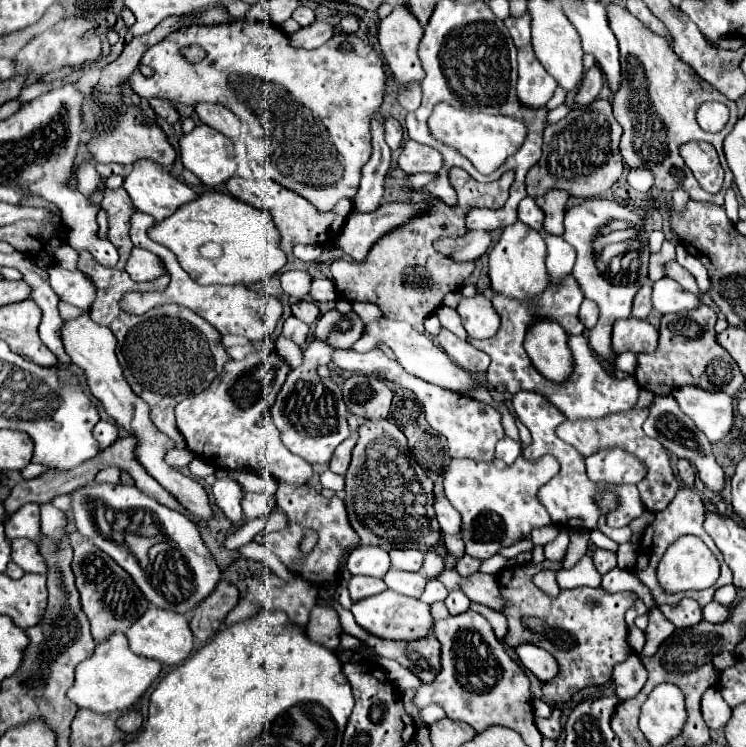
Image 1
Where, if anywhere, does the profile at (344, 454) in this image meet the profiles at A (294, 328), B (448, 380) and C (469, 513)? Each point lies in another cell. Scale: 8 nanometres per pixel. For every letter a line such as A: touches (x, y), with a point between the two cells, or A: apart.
A: apart
B: apart
C: apart

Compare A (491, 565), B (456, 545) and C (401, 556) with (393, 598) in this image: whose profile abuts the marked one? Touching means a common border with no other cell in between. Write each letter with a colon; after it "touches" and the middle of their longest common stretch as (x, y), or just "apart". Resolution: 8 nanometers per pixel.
A: apart
B: apart
C: apart

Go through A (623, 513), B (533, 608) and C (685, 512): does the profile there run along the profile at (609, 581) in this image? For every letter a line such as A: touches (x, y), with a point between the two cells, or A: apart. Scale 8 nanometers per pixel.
A: apart
B: touches (618, 592)
C: touches (645, 585)

